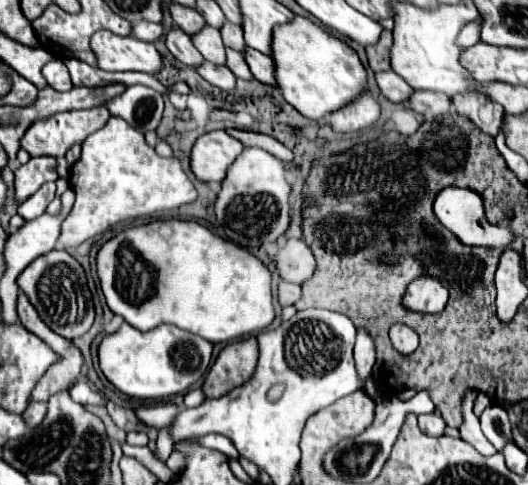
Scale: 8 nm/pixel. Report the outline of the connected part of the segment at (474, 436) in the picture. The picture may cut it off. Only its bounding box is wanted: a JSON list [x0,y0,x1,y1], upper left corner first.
[459,391,497,456]

